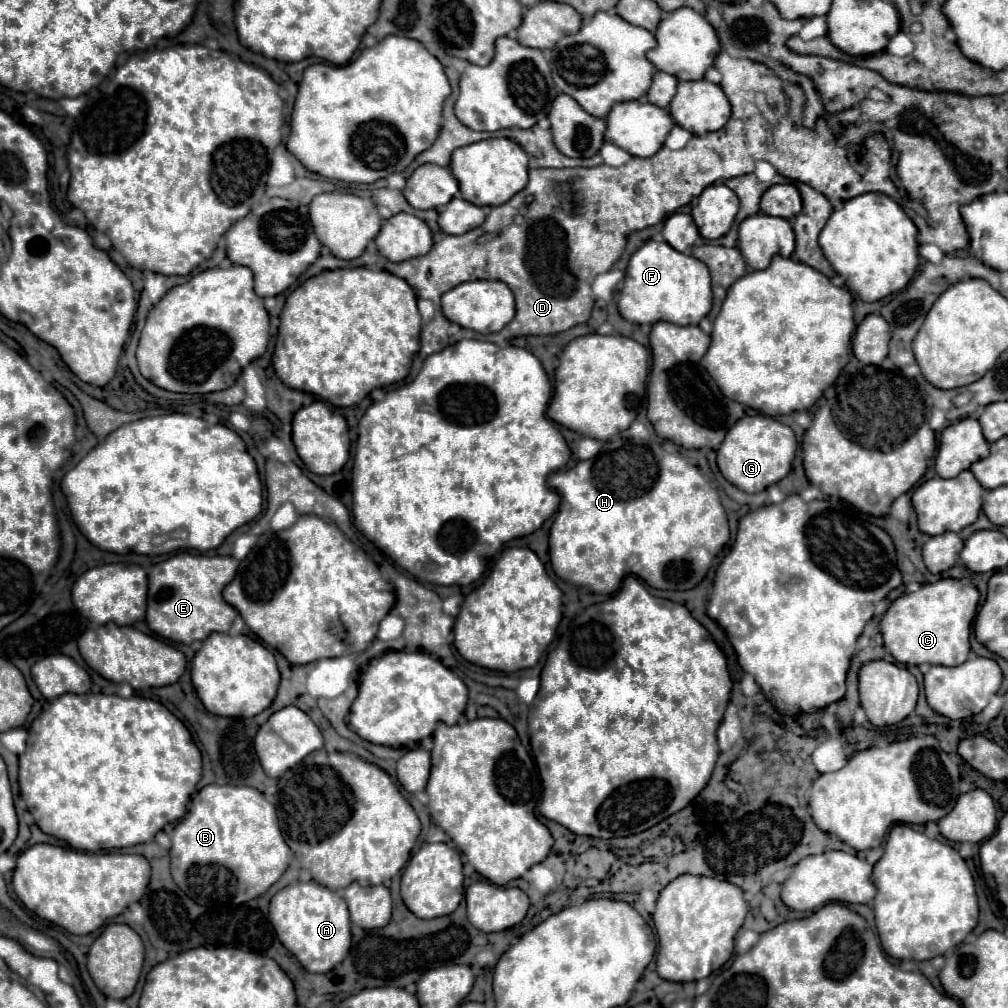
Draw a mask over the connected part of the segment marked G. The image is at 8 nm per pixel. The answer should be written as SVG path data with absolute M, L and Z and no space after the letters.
M762 414L744 416L728 430L728 436L720 444L718 468L722 476L736 488L744 492L762 492L790 472L794 454L796 454L796 436L786 424Z

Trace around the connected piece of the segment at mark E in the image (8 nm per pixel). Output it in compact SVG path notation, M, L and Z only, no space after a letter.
M178 552L168 560L154 564L148 574L148 628L166 640L182 644L204 640L212 632L228 632L236 610L224 602L222 590L236 574L236 568L238 560L232 556L204 556L190 552Z

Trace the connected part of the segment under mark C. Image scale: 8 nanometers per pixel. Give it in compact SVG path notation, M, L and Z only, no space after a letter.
M942 578L934 584L924 584L918 592L896 598L880 622L880 632L882 632L886 650L902 664L914 664L914 666L918 664L944 664L944 666L962 664L970 652L970 628L976 616L978 598L980 594L968 578L960 578L960 580Z

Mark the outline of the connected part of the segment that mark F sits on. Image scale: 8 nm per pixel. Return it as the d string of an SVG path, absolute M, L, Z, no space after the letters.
M648 240L628 260L624 286L618 300L622 318L636 324L656 324L660 320L676 326L698 324L712 306L708 268L694 256L674 250L666 242Z

